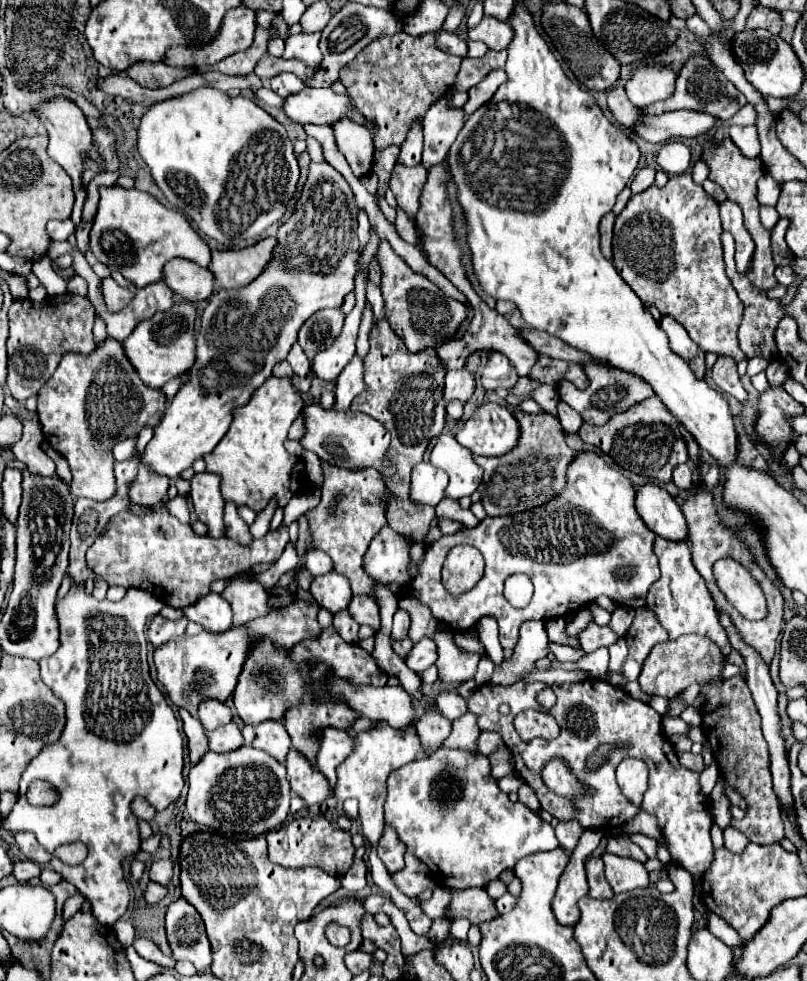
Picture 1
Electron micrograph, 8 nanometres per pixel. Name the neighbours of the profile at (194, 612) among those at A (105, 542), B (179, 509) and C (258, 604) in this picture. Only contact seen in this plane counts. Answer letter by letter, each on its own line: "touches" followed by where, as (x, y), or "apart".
A: touches (196, 601)
B: apart
C: touches (230, 606)

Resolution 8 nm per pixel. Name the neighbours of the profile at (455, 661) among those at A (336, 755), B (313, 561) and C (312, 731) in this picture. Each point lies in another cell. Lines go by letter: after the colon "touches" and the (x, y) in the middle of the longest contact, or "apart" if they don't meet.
A: apart
B: apart
C: apart

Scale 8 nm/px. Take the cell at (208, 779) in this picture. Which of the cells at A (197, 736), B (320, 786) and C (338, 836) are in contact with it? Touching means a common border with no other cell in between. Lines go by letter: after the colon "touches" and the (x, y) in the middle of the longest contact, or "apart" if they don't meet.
A: touches (201, 758)
B: touches (287, 779)
C: touches (277, 827)

